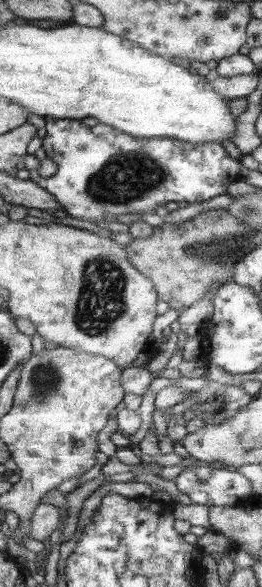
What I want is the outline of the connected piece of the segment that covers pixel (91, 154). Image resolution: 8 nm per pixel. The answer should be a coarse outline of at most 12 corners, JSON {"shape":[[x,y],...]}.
{"shape":[[45,120],[29,180],[71,217],[116,221],[225,195],[219,143]]}

